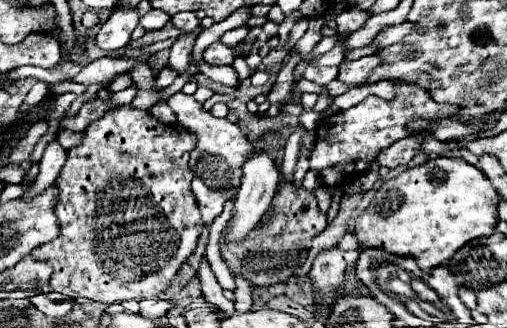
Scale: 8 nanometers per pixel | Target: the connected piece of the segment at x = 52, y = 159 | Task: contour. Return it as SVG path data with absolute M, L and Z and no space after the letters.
M58 139L50 141L46 145L46 149L44 149L44 155L42 155L40 163L38 163L40 171L38 171L34 183L26 189L26 193L20 199L28 201L32 197L38 197L38 193L42 193L42 189L48 189L56 181L62 165L64 165L64 161L66 161L66 149L62 149L62 145L58 143Z

